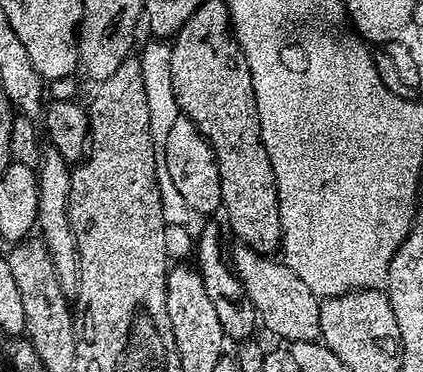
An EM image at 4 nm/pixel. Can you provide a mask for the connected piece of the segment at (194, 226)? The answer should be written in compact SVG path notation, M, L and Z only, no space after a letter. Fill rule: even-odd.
M148 46L144 51L138 54L142 64L142 85L146 87L146 104L150 108L150 140L154 140L154 166L155 175L158 179L159 195L162 199L162 212L165 225L169 227L176 226L182 228L189 236L189 239L195 240L200 237L202 228L206 221L205 215L194 212L186 200L179 195L178 188L171 182L170 172L166 167L166 154L164 145L166 144L166 135L170 133L170 124L178 117L176 109L176 97L172 91L172 77L168 67L168 54L162 52L159 54L154 47Z

